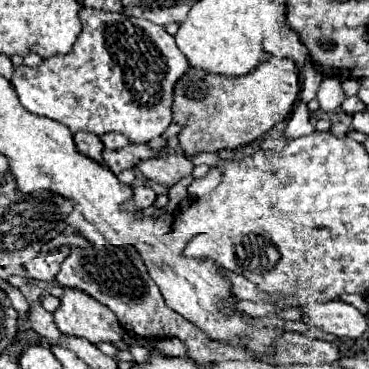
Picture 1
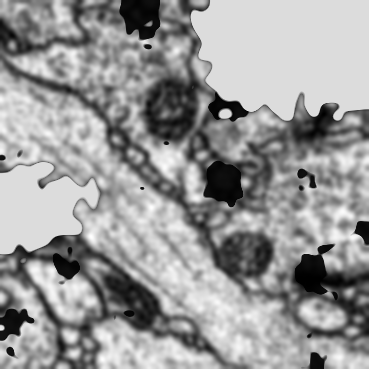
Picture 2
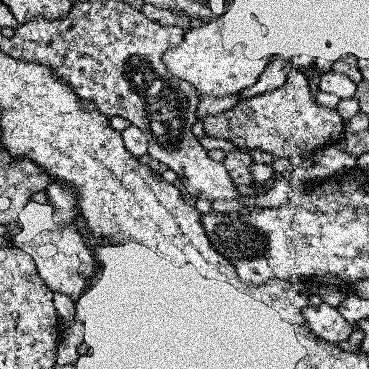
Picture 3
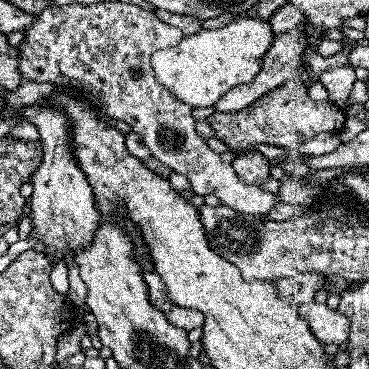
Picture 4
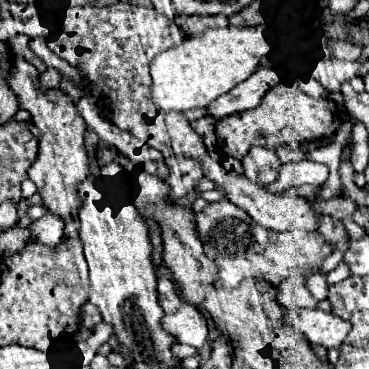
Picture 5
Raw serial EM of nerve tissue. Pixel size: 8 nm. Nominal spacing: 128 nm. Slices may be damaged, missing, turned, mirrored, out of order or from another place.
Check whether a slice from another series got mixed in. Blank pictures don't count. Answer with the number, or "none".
none

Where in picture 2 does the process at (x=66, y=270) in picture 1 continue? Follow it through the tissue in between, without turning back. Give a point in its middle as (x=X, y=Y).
(x=120, y=296)

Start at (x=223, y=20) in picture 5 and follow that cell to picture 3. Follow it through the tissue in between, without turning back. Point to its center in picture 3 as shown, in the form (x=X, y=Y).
(x=153, y=14)

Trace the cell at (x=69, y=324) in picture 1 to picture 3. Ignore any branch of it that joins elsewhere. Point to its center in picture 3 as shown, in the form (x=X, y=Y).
(x=64, y=264)

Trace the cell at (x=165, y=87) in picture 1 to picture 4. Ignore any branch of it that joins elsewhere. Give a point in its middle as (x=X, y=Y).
(x=103, y=51)

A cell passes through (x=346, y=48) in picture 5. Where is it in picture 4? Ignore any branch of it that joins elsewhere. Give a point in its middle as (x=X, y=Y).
(x=364, y=56)

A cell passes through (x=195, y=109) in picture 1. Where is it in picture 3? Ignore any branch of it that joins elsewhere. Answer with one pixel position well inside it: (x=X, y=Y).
(x=286, y=122)

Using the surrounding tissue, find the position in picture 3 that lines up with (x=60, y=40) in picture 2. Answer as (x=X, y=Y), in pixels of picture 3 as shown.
(x=55, y=30)

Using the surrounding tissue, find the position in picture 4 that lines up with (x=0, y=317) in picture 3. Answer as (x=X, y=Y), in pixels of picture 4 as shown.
(x=0, y=317)

